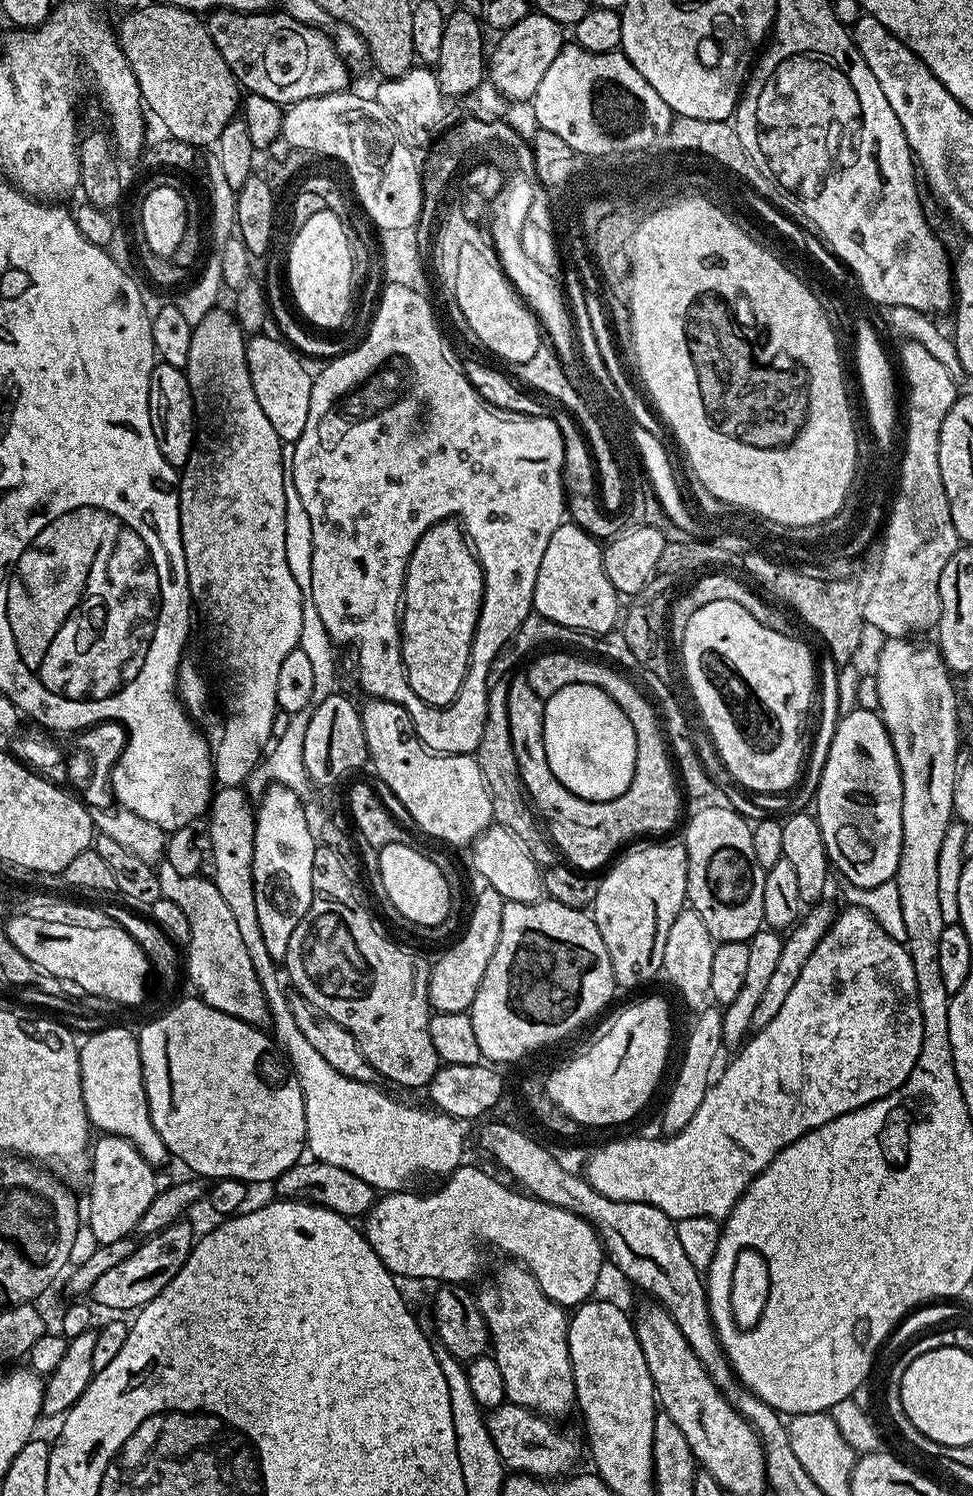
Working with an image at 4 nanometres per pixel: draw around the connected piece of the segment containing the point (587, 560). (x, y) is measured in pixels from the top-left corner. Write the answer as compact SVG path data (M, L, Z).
M565 522L554 530L550 537L550 546L546 546L546 554L542 554L542 566L538 566L538 582L534 586L532 606L535 612L545 615L552 622L561 623L589 634L608 634L613 631L614 616L621 601L618 599L616 587L606 578L604 569L604 553L601 545L588 533L571 522Z

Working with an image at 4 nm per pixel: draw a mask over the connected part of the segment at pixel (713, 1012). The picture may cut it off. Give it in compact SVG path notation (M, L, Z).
M705 1007L699 1013L701 1016L693 1022L692 1029L688 1032L688 1041L684 1044L684 1057L681 1058L680 1069L676 1072L676 1081L673 1082L672 1089L668 1092L668 1101L664 1104L664 1124L672 1134L682 1131L686 1122L690 1122L694 1114L698 1114L698 1106L702 1106L702 1098L706 1098L708 1085L714 1076L712 1067L716 1064L716 1055L719 1054L720 1048L725 1047L722 1038L724 1013L719 1007L711 1007Z

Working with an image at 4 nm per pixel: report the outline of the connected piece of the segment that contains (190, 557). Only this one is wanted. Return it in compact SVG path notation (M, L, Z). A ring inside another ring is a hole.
M223 307L213 308L202 322L198 322L192 330L190 338L190 358L188 359L188 381L197 397L205 396L208 400L216 400L220 407L220 433L216 441L209 446L208 452L197 451L191 461L184 465L178 476L180 490L180 533L182 534L182 550L186 554L186 574L188 588L192 592L195 607L204 615L208 628L212 631L212 644L216 647L216 656L220 659L220 668L228 679L228 721L224 724L224 733L220 736L220 745L214 748L214 780L217 785L239 788L251 776L256 765L260 763L273 739L271 727L277 712L278 674L282 671L282 662L290 650L300 643L302 634L302 594L298 590L298 582L294 582L294 574L290 574L290 566L286 563L286 490L282 482L282 441L274 434L274 426L266 418L262 406L254 398L254 386L250 382L250 370L246 362L246 333L231 311L223 312Z

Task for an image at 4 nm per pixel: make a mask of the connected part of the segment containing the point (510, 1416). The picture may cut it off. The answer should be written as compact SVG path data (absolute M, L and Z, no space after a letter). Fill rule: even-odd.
M502 1403L491 1409L486 1420L490 1438L502 1458L505 1469L516 1474L527 1474L545 1480L564 1478L573 1471L580 1460L582 1444L572 1436L567 1436L560 1428L555 1428L547 1416L539 1416L517 1404Z

